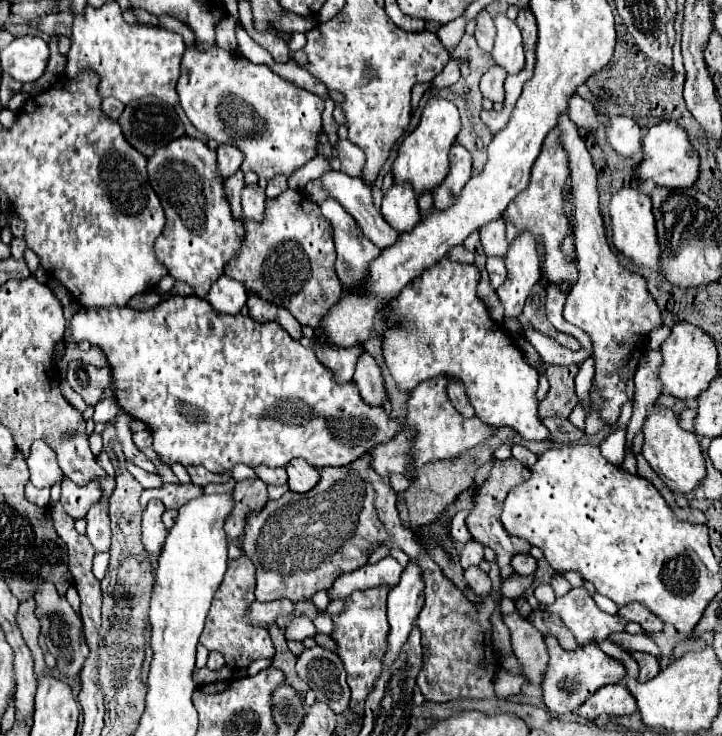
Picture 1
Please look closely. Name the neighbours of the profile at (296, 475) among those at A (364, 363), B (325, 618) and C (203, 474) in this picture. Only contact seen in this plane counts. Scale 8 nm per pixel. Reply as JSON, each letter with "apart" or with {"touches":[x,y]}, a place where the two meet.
{"A":"apart","B":"apart","C":"apart"}

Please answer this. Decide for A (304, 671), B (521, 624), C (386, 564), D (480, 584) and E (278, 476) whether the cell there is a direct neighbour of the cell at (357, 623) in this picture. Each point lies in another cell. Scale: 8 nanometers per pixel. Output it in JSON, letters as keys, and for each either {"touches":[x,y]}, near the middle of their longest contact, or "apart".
{"A":{"touches":[346,677]},"B":"apart","C":{"touches":[368,588]},"D":"apart","E":"apart"}

